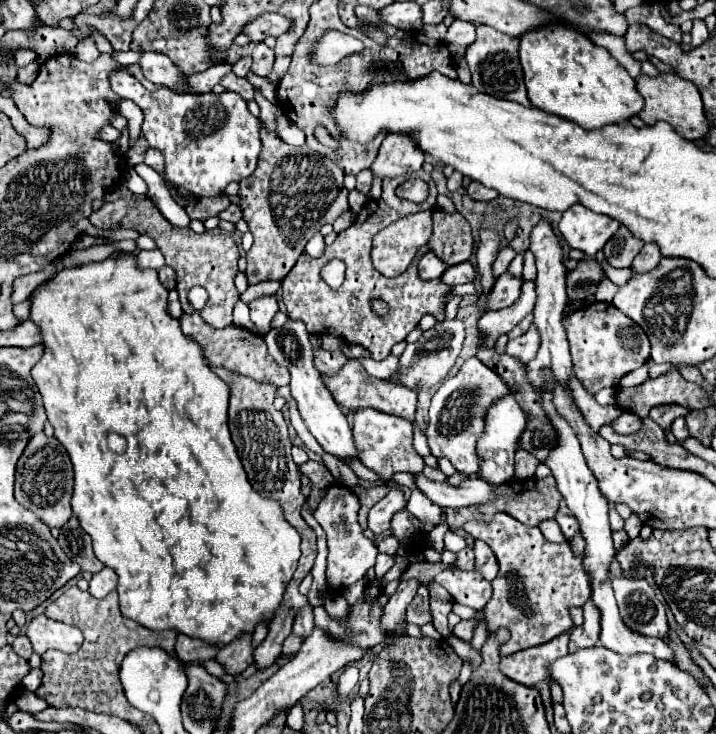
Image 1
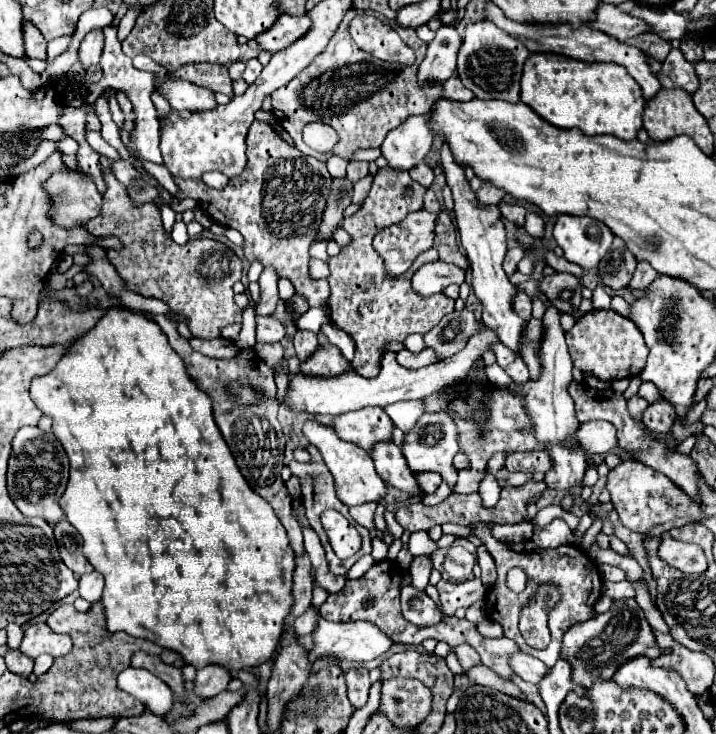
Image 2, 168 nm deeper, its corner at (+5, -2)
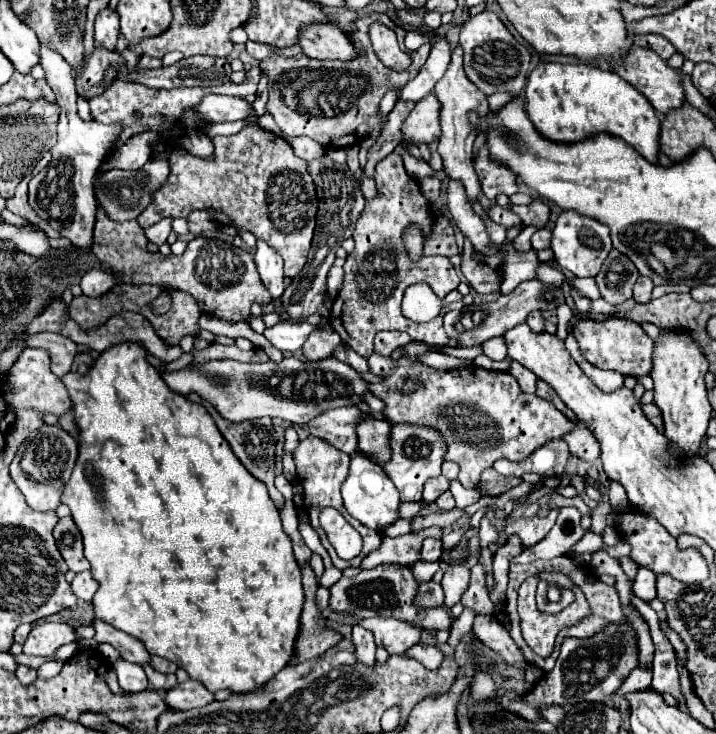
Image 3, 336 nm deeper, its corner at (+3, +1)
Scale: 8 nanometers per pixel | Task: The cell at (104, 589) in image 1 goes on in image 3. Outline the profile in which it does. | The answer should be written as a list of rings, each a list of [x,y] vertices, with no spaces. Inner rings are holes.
[[[88,570],[76,574],[76,578],[72,580],[72,590],[74,590],[74,594],[76,594],[78,598],[86,600],[86,602],[92,600],[92,596],[94,596],[94,592],[96,592],[98,586],[100,586],[100,584],[96,584],[96,580],[92,578],[92,572],[88,572]]]

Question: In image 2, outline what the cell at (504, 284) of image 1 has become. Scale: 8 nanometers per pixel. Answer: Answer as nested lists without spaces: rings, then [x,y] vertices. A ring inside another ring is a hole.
[[[518,293],[518,295],[514,297],[514,311],[516,311],[524,321],[528,321],[528,319],[532,317],[532,301],[530,301],[530,297],[528,297],[526,293]]]

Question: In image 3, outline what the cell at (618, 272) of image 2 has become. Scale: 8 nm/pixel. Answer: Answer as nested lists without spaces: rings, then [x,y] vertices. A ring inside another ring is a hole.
[[[612,248],[602,264],[602,270],[596,276],[596,282],[606,302],[620,304],[632,296],[632,286],[636,278],[638,270],[632,264],[632,260],[616,248]]]

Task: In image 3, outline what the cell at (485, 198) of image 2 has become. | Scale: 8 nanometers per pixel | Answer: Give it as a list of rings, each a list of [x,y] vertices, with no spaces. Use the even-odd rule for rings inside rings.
[[[486,146],[474,158],[474,168],[476,168],[476,174],[480,178],[482,192],[484,192],[486,198],[494,200],[498,194],[512,196],[512,194],[518,192],[518,188],[516,188],[516,174],[510,172],[502,164],[494,164],[490,160],[490,156],[488,156]]]

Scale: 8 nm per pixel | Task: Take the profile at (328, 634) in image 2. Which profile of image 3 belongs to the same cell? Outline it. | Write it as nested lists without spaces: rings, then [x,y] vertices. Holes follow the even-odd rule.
[[[382,616],[364,618],[358,624],[362,628],[372,630],[376,646],[384,646],[388,654],[402,654],[410,646],[418,644],[422,632],[420,628],[408,622],[400,622],[396,618],[382,618]]]

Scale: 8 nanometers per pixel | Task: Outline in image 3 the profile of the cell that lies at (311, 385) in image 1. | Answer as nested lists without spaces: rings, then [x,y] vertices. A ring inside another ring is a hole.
[[[360,452],[350,456],[350,470],[348,470],[348,476],[346,476],[344,484],[342,484],[342,498],[344,498],[346,510],[356,520],[366,524],[368,528],[384,530],[386,526],[390,526],[390,524],[394,524],[398,520],[400,498],[398,498],[396,486],[392,484],[392,480],[388,480],[386,472],[378,464],[374,464],[372,460],[362,456]]]

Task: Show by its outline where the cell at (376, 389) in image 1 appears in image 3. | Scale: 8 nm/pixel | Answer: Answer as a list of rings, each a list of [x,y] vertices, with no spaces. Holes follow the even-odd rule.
[[[312,332],[306,340],[306,344],[302,346],[306,360],[316,362],[316,360],[324,360],[328,356],[334,354],[334,350],[342,344],[340,336],[328,336],[326,332]]]

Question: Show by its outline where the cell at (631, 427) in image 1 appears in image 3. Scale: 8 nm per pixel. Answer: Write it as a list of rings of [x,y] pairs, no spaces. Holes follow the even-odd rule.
[[[378,354],[368,358],[368,366],[372,374],[384,376],[382,382],[370,384],[370,388],[374,396],[384,400],[386,418],[392,424],[412,422],[440,430],[448,442],[446,460],[460,466],[458,480],[464,488],[474,488],[480,472],[490,468],[498,458],[524,460],[548,440],[560,440],[574,428],[586,426],[582,420],[566,418],[560,410],[548,404],[548,400],[522,392],[516,378],[512,378],[508,372],[494,372],[478,366],[434,370],[420,362],[392,362],[390,358]],[[406,378],[422,380],[424,386],[410,396],[404,396],[398,390]]]

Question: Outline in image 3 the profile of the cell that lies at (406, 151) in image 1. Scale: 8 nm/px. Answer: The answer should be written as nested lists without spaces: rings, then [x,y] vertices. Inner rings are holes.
[[[434,94],[416,102],[416,108],[408,114],[402,124],[402,142],[400,146],[408,152],[410,146],[434,144],[440,138],[440,114],[438,100]]]

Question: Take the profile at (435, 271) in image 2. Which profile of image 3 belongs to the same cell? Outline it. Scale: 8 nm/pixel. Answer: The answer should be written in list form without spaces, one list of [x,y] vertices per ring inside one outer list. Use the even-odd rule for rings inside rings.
[[[466,242],[466,248],[464,248],[464,254],[462,254],[460,272],[478,294],[490,294],[490,292],[498,292],[500,290],[498,274],[492,268],[484,266],[484,264],[478,264],[472,258],[472,244],[470,242]]]

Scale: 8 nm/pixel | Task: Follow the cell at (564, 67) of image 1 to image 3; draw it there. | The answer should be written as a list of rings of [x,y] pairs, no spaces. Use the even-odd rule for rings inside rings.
[[[540,62],[528,76],[526,82],[526,112],[536,126],[536,130],[554,142],[578,142],[586,136],[594,136],[600,132],[608,132],[620,136],[626,144],[630,144],[638,154],[642,154],[648,162],[658,162],[658,134],[660,120],[656,110],[640,94],[632,84],[620,78],[612,70],[600,70],[590,64],[558,64],[558,62]]]

